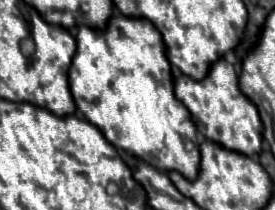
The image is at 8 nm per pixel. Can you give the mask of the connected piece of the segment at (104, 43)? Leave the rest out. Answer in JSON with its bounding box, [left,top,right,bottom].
[68,16,200,180]

